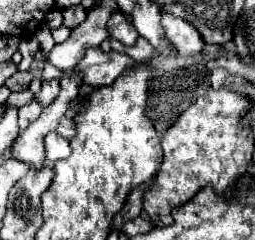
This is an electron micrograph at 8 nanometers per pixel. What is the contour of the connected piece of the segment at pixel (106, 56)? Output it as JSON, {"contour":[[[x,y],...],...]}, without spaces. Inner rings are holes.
{"contour":[[[94,47],[86,51],[84,59],[76,65],[76,71],[84,73],[84,83],[92,87],[102,87],[114,83],[124,69],[132,67],[134,59],[130,59],[126,53],[110,51],[104,53],[100,47]]]}

